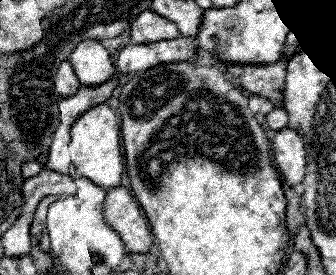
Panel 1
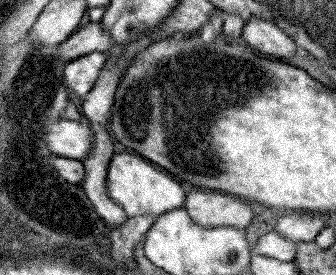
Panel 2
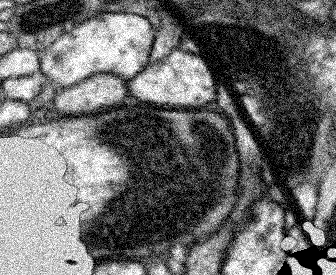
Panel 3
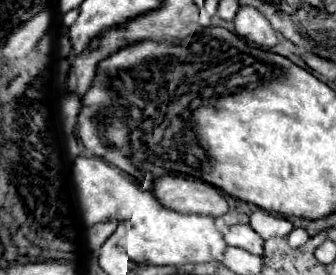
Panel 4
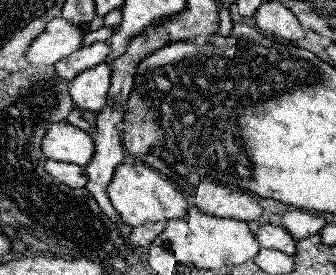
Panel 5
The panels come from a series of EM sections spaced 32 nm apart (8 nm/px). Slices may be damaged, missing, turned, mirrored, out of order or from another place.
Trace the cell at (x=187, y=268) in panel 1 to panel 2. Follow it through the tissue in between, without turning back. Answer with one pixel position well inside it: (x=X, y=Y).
(x=216, y=114)

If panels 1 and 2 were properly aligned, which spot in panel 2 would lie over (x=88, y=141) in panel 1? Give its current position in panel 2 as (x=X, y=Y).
(x=134, y=191)

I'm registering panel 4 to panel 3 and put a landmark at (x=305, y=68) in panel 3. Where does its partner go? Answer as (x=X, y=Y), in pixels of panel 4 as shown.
(x=7, y=145)

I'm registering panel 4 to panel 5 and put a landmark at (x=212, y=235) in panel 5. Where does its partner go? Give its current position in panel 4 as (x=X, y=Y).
(x=171, y=231)

